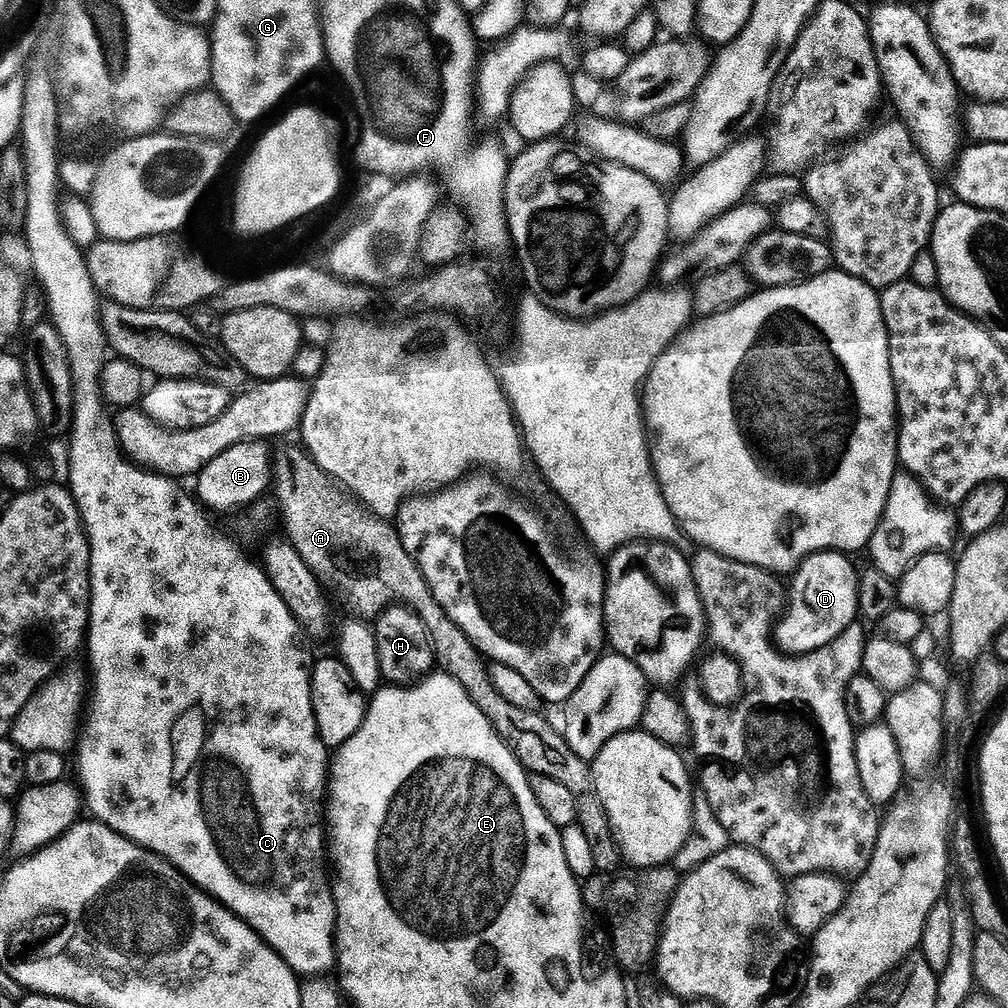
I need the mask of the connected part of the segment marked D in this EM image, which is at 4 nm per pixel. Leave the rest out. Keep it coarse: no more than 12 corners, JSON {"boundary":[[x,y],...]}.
{"boundary":[[816,552],[795,569],[774,632],[789,654],[857,623],[858,568]]}

